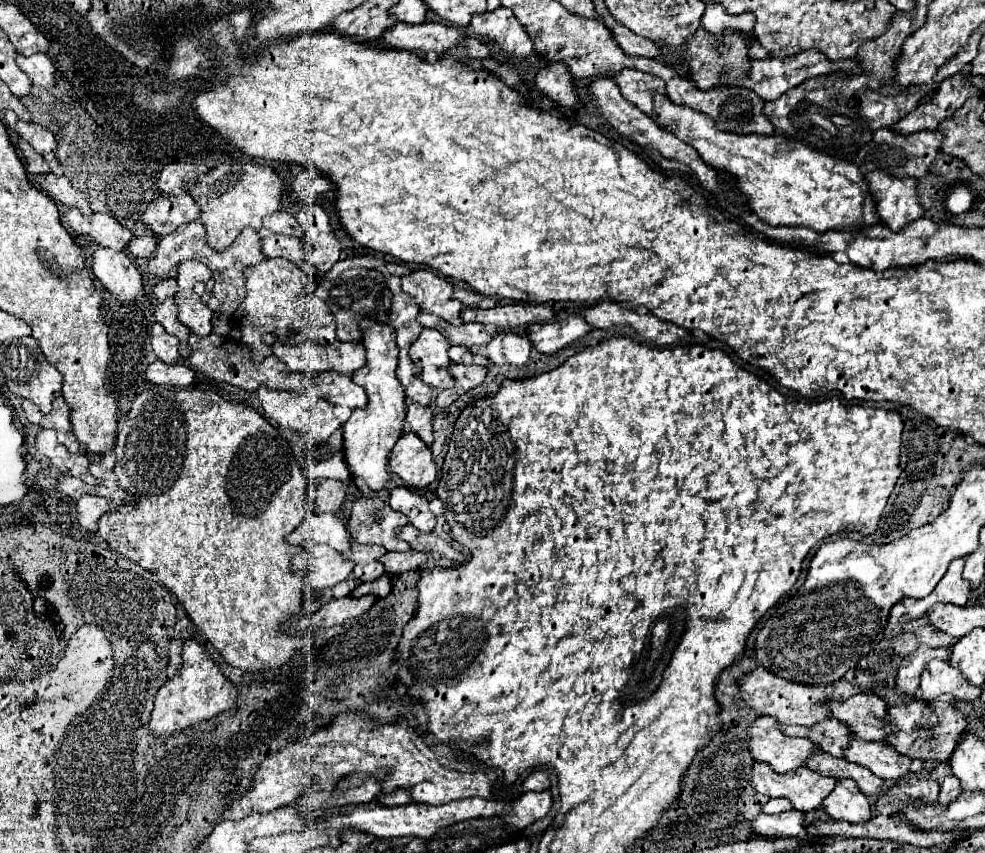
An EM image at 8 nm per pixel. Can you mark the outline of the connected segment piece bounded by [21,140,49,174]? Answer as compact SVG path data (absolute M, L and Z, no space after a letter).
M23 140L23 146L21 146L21 154L23 154L23 160L25 160L27 172L31 172L31 174L47 174L49 172L49 166L43 160L43 156L37 154L35 150L31 150L31 146L25 140Z

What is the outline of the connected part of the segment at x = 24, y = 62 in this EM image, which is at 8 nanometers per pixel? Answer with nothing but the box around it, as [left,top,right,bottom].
[17,54,55,88]

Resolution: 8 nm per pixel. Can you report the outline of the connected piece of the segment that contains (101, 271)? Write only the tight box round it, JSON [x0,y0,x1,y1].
[89,244,143,302]

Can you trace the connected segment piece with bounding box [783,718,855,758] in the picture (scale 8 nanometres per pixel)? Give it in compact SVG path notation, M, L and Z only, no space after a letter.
M827 718L813 726L787 726L783 728L783 734L787 736L807 736L817 746L821 746L825 752L843 758L845 750L849 748L851 740L855 738L853 732L849 732L843 722L835 722L835 718Z

